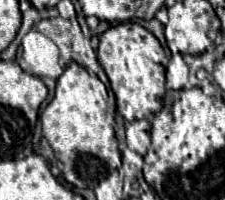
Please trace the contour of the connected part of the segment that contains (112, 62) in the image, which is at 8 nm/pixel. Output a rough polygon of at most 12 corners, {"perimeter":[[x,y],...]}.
{"perimeter":[[138,23],[100,37],[98,63],[126,121],[166,93],[166,51]]}

